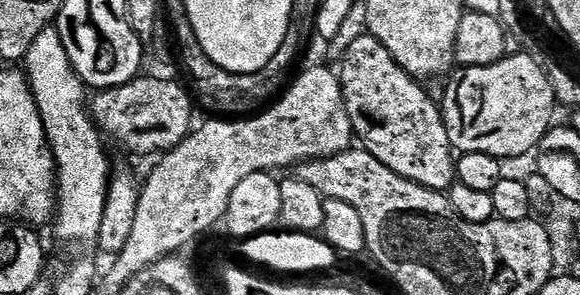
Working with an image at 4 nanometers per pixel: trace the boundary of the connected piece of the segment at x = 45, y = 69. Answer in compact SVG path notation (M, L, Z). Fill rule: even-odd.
M51 27L36 35L36 43L32 43L24 62L24 72L54 156L58 237L62 241L97 242L112 166L102 146L103 134L90 115L88 86L72 67L72 59L68 59L64 39L60 39L57 28Z

